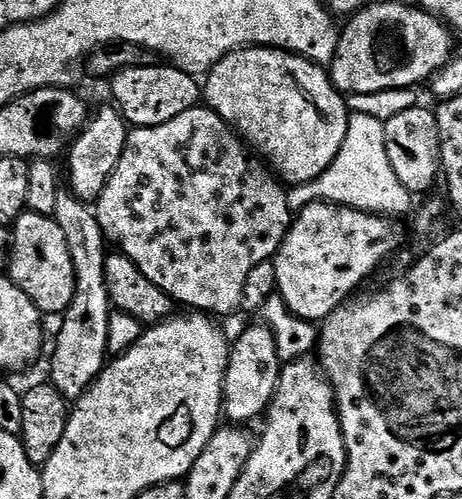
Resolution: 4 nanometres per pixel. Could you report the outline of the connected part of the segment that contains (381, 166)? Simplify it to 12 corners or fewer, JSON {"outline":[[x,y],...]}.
{"outline":[[354,114],[337,158],[292,205],[400,218],[413,194],[385,154],[384,121]]}

